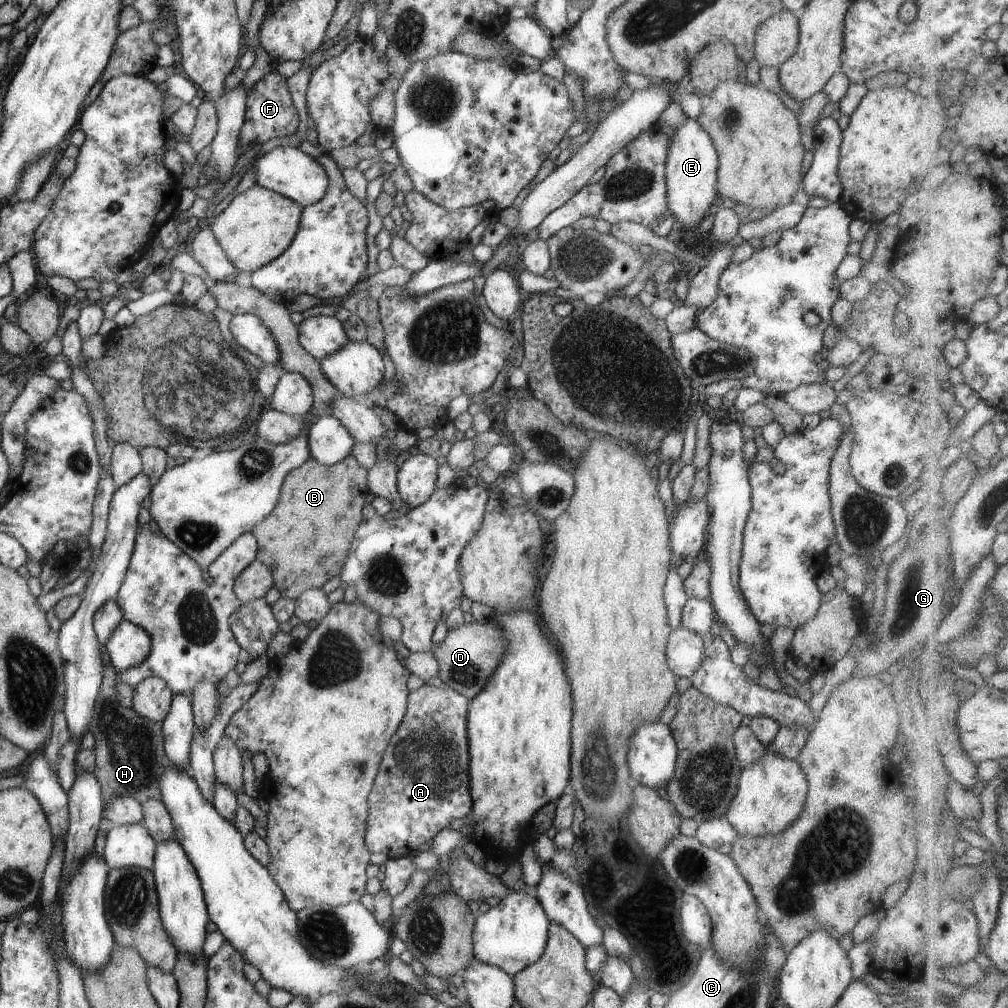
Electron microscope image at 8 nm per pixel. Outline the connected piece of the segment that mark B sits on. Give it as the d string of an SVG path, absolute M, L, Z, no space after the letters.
M351 454L331 466L319 464L310 456L303 464L287 472L275 508L250 530L257 543L256 559L270 570L273 586L281 597L295 600L304 590L321 587L341 572L353 533L363 519L362 508L368 494L366 479L366 468L361 467Z

